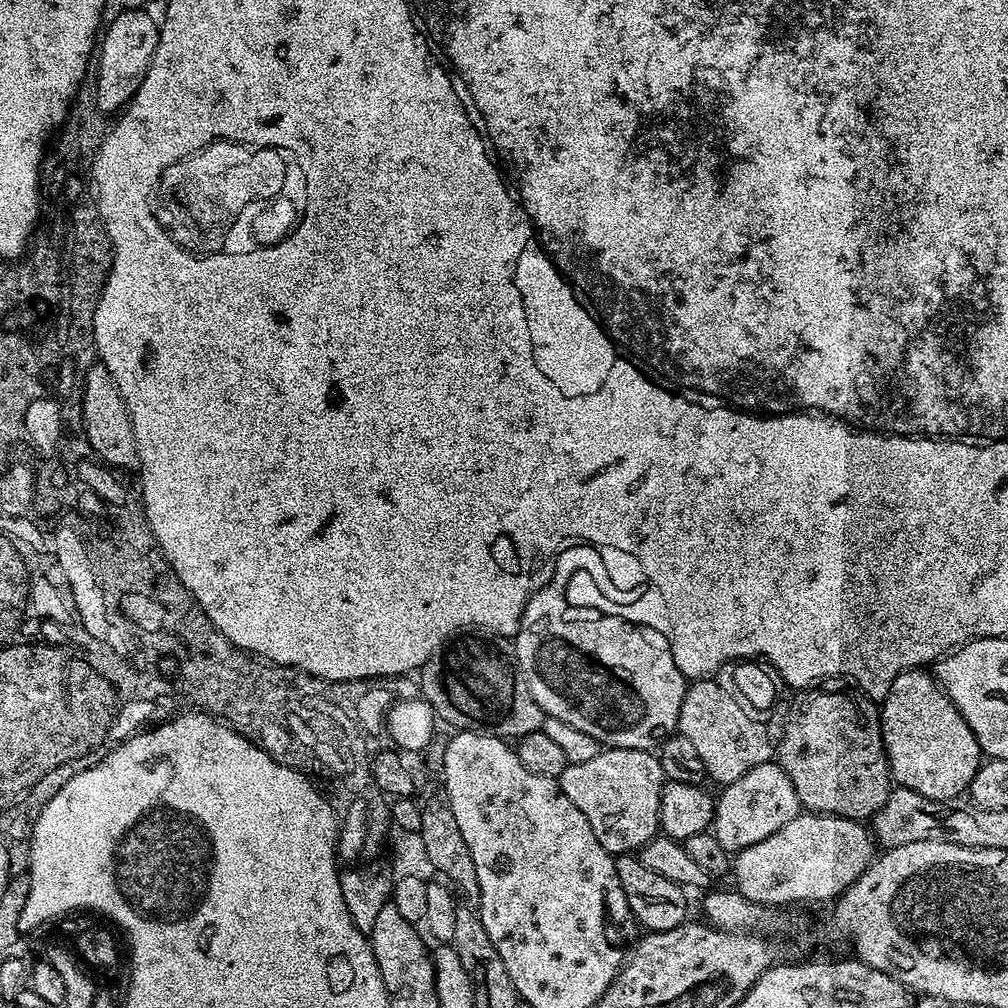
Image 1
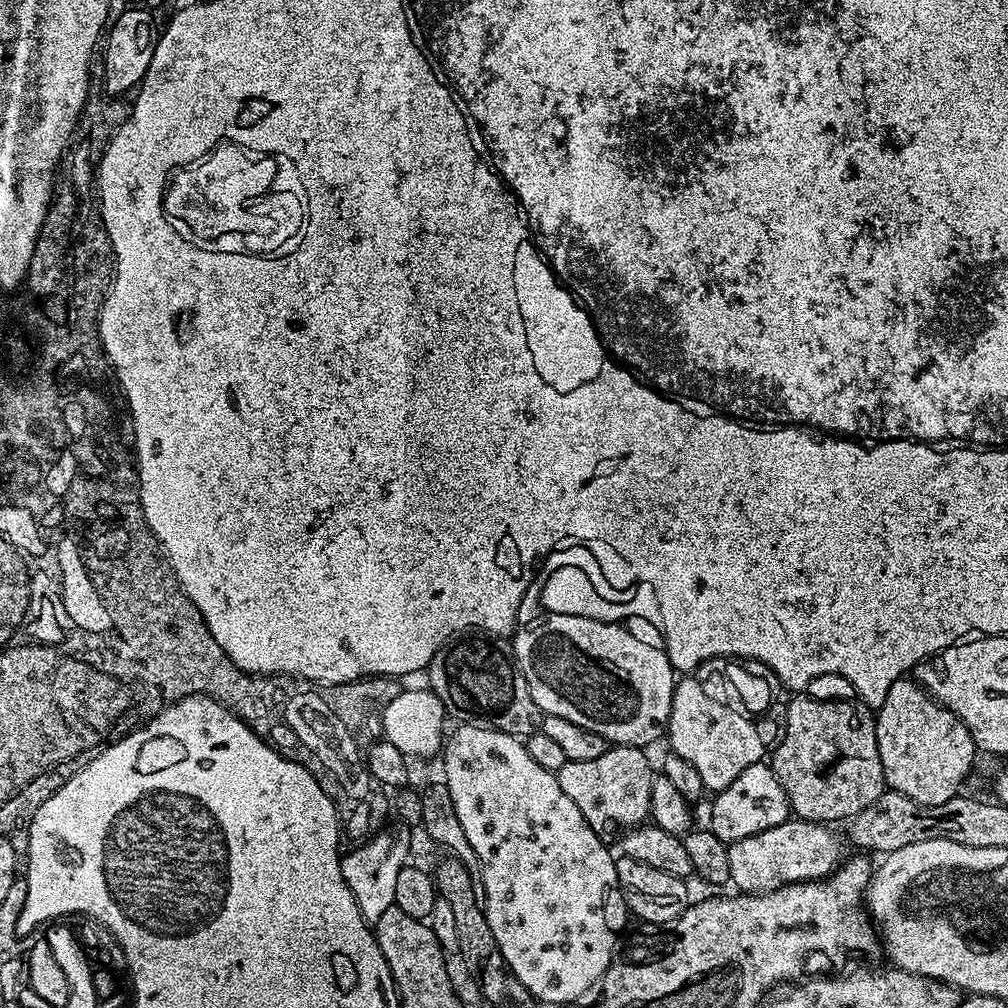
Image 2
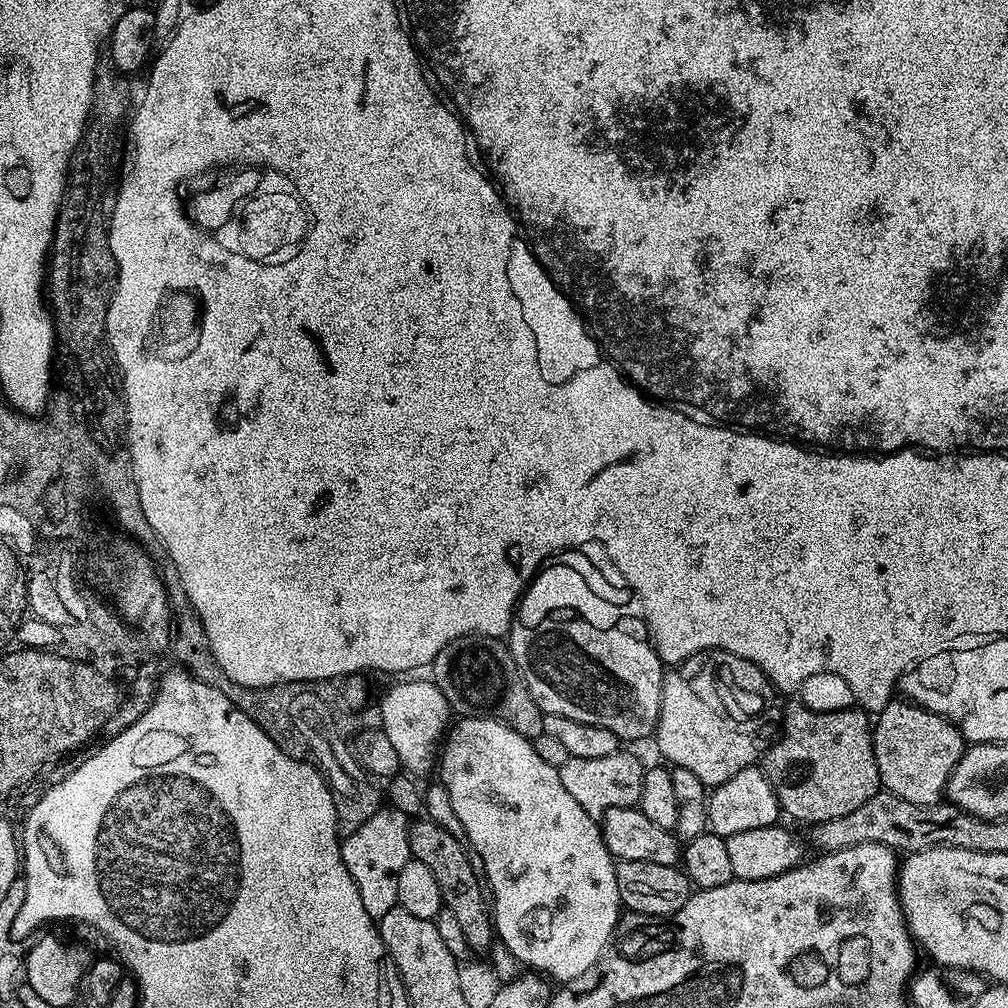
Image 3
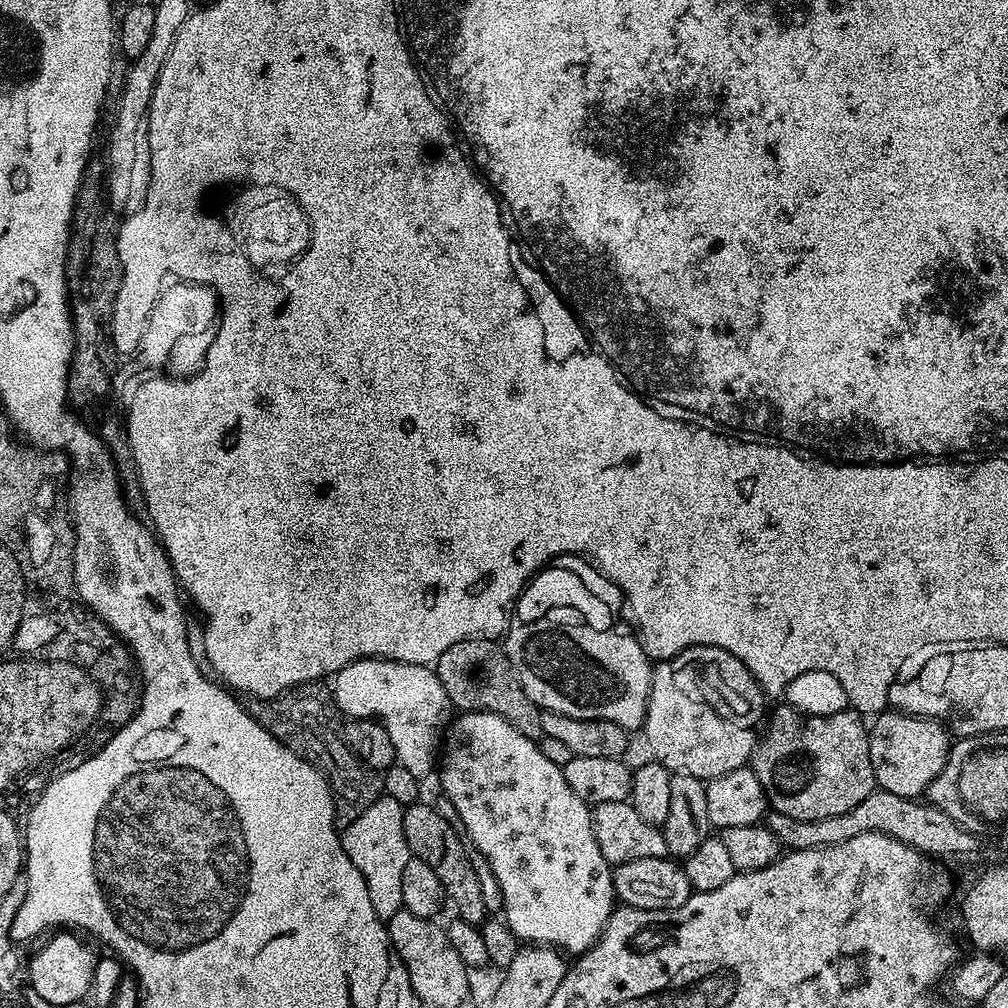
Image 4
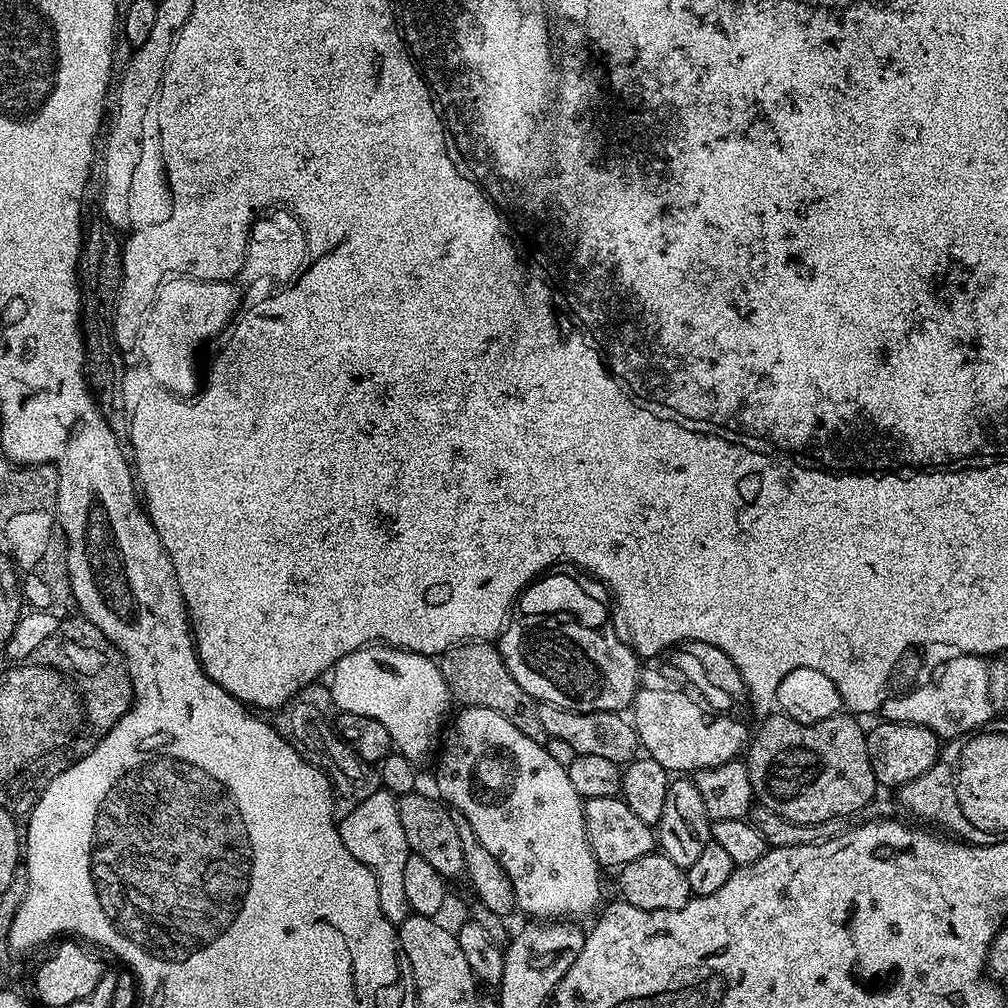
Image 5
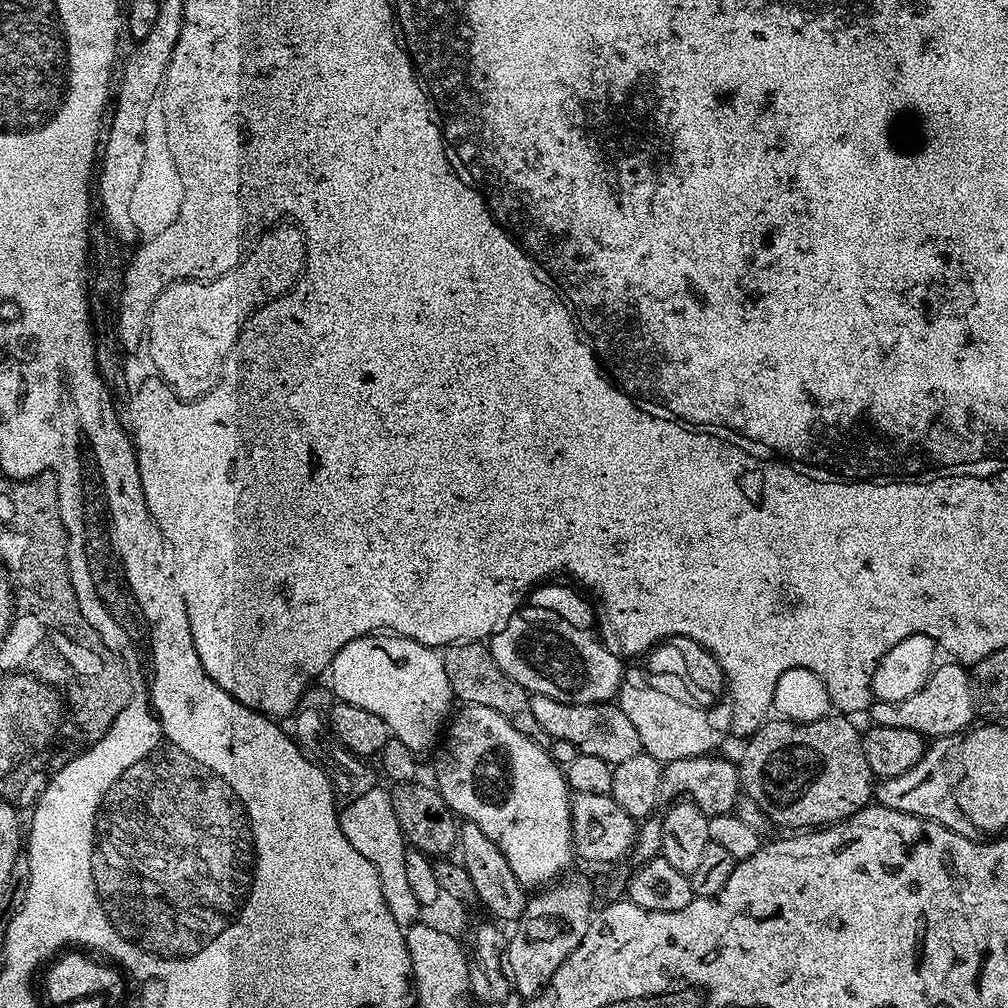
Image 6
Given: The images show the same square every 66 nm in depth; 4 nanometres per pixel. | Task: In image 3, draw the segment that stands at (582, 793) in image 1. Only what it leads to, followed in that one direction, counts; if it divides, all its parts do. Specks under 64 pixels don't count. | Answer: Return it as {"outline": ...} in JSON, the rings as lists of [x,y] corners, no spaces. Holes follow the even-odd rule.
{"outline":[[[627,750],[606,754],[606,758],[574,758],[569,756],[559,768],[562,786],[572,795],[593,818],[603,818],[608,810],[615,808],[635,808],[642,794],[642,778],[646,771],[636,756]]]}

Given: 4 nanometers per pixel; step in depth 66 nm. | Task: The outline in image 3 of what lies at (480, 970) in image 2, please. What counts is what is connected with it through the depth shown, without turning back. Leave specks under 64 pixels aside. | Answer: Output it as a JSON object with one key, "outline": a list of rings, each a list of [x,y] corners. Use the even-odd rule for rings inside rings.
{"outline":[[[429,820],[415,821],[409,827],[408,841],[411,844],[411,857],[422,861],[434,874],[441,890],[443,907],[457,917],[469,949],[474,952],[487,951],[495,941],[495,927],[481,877],[465,845]]]}

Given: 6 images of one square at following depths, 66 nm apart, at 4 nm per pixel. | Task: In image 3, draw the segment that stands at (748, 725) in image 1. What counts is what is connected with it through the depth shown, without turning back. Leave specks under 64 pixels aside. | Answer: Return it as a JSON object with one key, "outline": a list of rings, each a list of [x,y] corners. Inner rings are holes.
{"outline":[[[665,671],[654,741],[657,750],[669,760],[667,763],[672,768],[698,774],[708,790],[718,787],[722,782],[730,782],[738,770],[753,767],[758,760],[755,742],[740,727],[737,721],[713,708],[705,697],[694,694],[679,671]]]}

